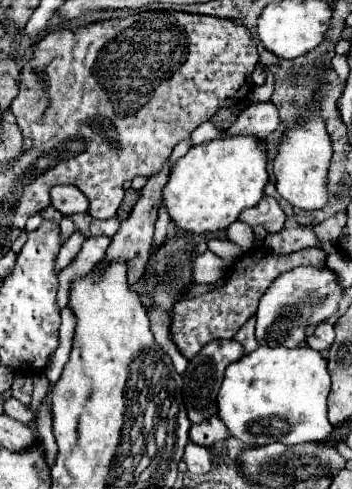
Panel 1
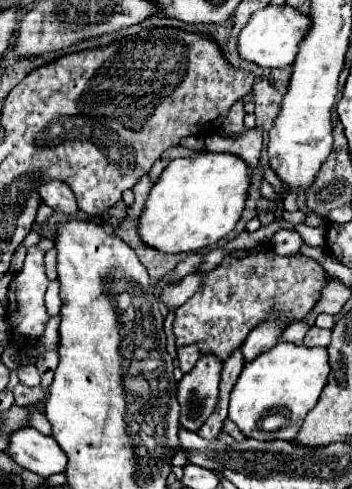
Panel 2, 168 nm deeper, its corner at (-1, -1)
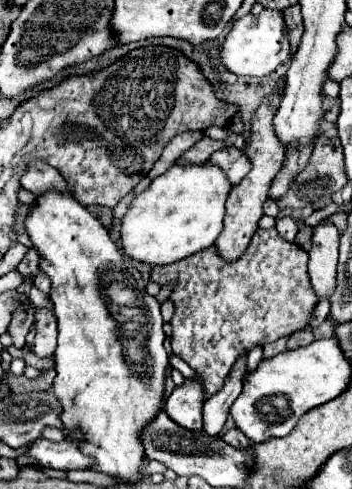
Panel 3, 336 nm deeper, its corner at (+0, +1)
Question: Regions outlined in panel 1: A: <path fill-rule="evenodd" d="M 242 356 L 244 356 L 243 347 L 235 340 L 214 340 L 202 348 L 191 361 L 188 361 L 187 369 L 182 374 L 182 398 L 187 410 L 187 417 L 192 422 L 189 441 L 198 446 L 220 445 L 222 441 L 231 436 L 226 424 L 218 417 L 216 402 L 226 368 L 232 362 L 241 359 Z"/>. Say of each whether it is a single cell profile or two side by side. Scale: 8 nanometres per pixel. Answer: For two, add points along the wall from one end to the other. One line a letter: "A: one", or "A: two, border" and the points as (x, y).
A: two, border (217, 415), (212, 415), (201, 423), (192, 424)

